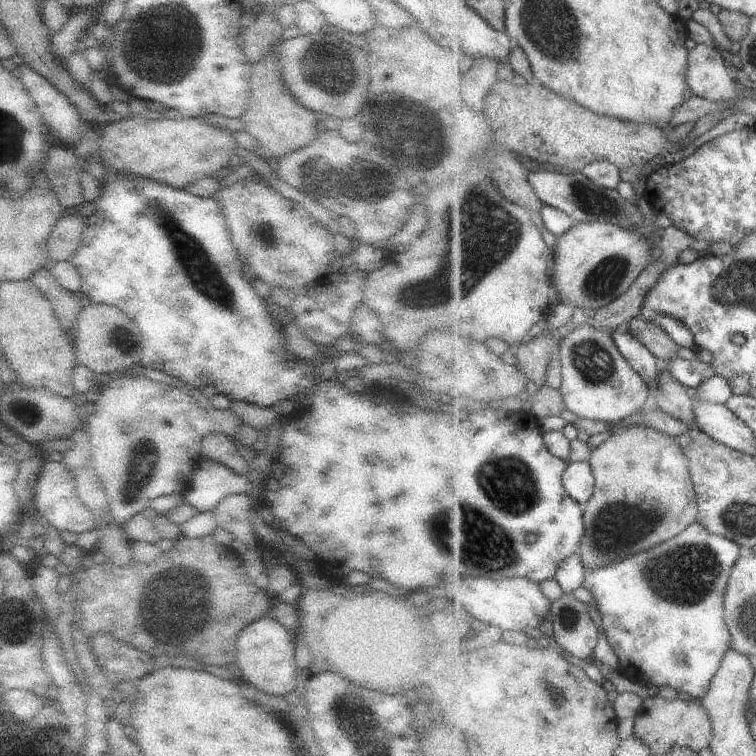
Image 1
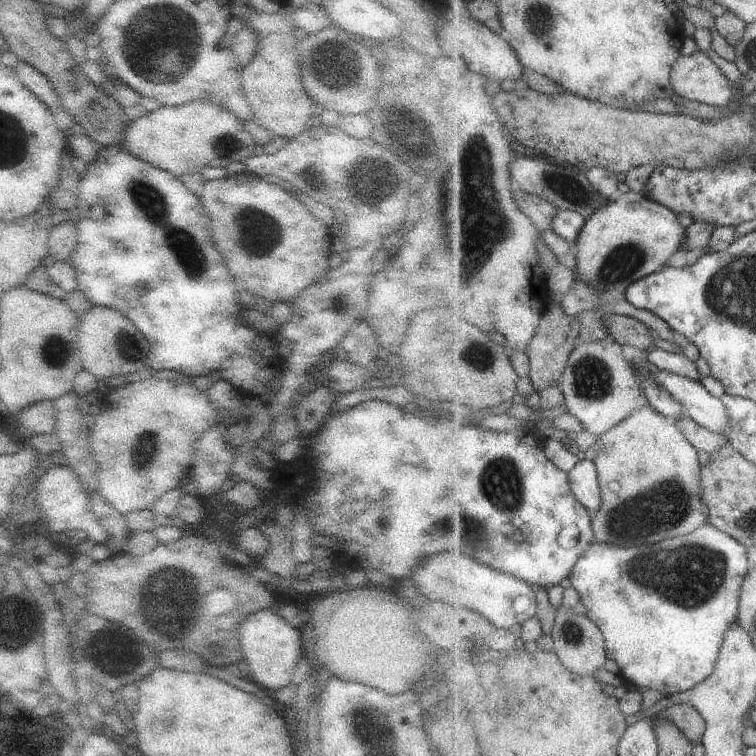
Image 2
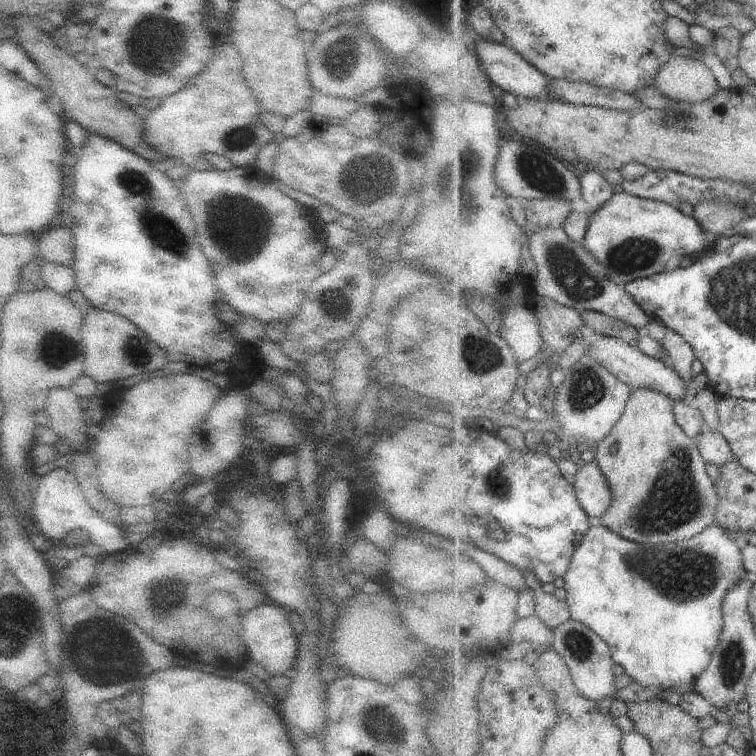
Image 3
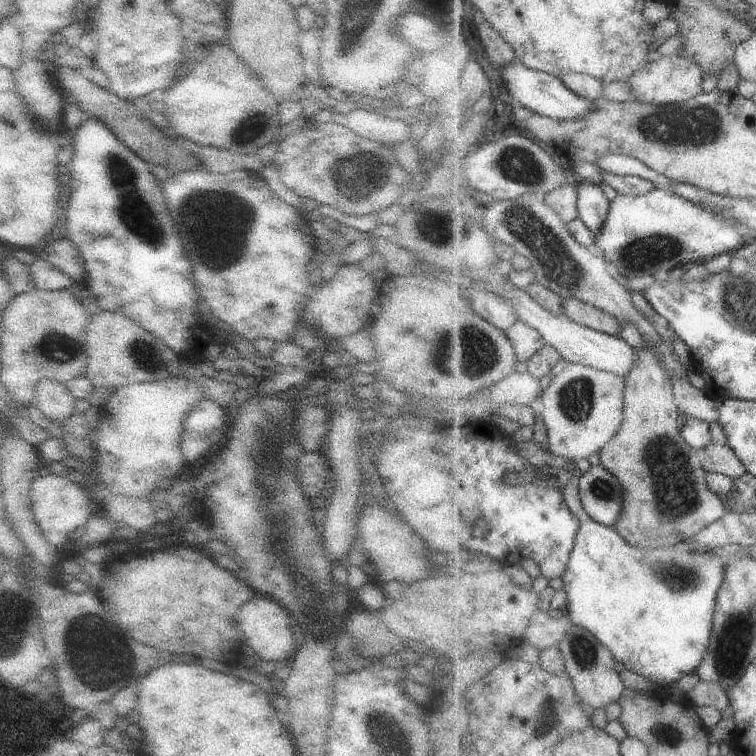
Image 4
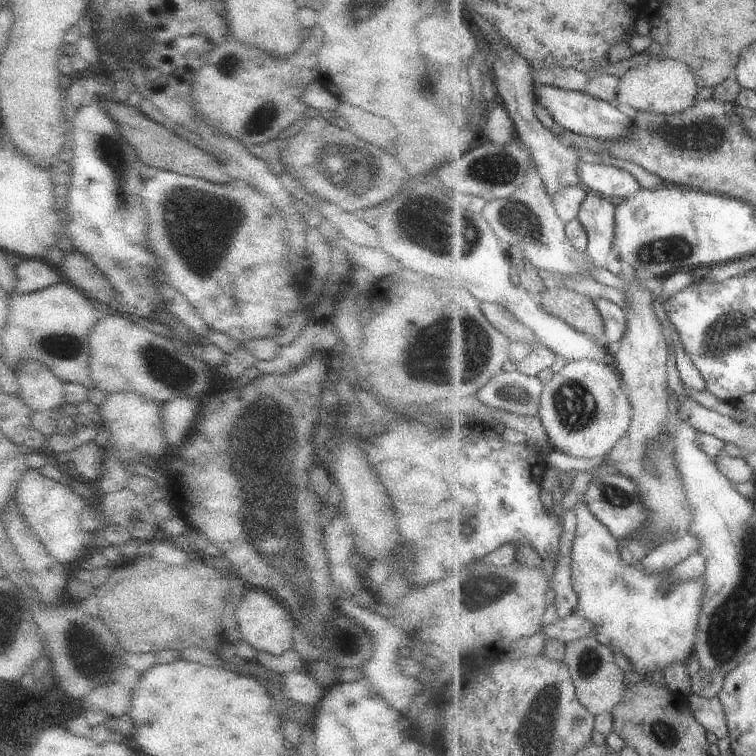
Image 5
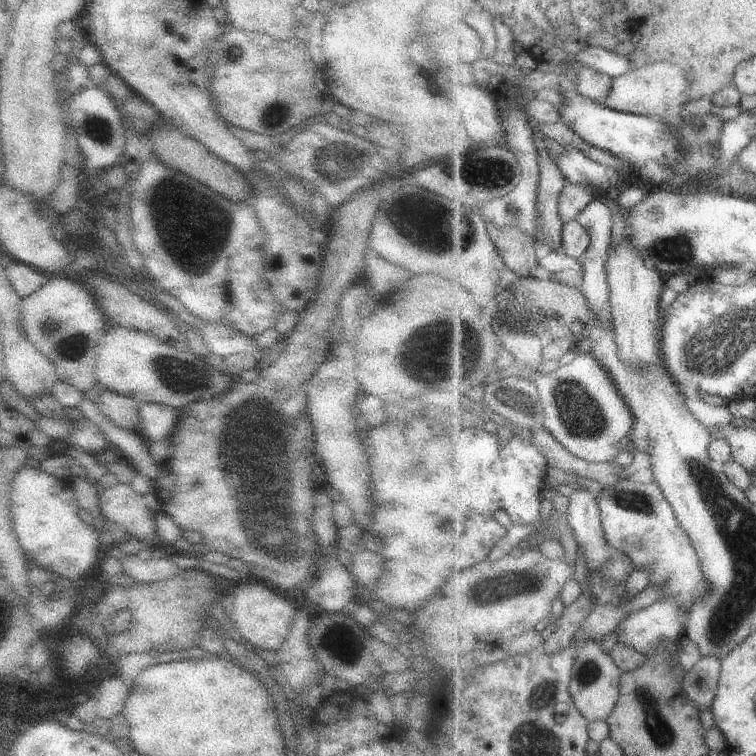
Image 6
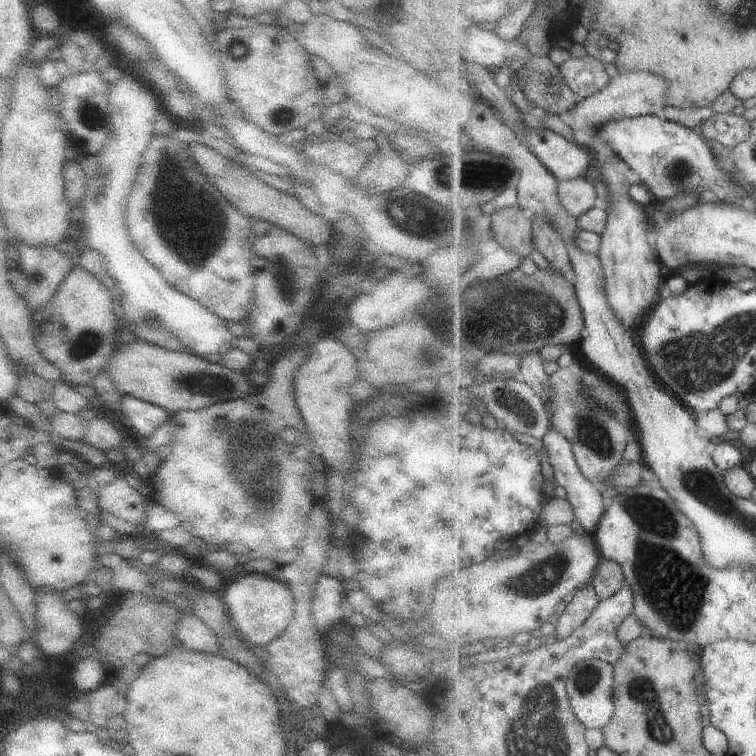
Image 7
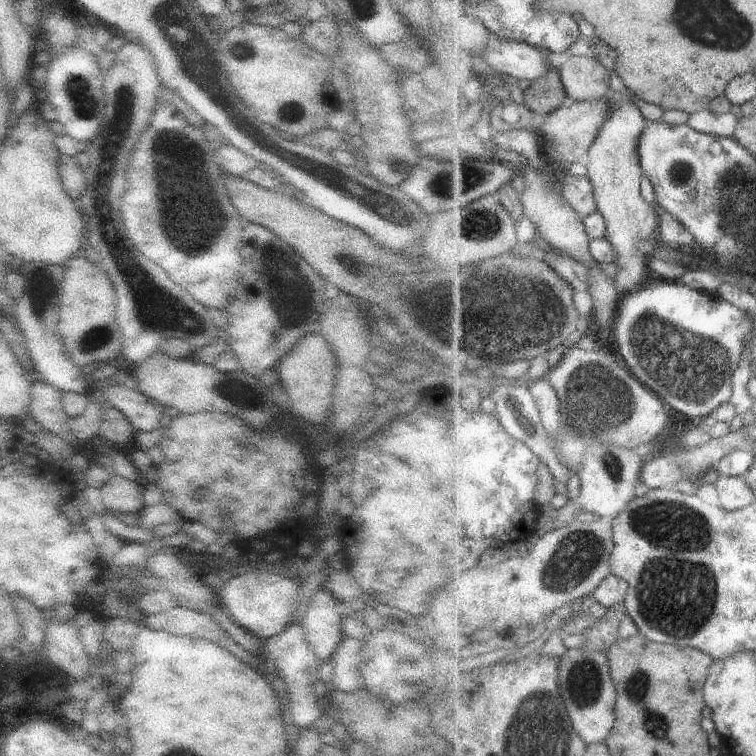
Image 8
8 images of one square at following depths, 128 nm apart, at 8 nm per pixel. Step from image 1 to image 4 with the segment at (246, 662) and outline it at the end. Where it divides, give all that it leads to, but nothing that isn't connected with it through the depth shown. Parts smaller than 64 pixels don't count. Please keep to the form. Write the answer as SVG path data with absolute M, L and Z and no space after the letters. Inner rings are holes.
M262 594L253 596L241 607L237 620L239 628L246 638L246 645L251 647L258 659L282 664L290 663L296 655L294 636L289 629L291 628L289 612L269 596L265 597Z

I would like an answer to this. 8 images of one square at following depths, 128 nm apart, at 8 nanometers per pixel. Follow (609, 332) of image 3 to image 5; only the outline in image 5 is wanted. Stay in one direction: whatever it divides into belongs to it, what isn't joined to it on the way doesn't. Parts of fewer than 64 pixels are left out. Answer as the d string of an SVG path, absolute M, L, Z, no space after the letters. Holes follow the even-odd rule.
M561 286L545 288L539 300L546 312L594 339L605 330L605 319L591 297Z

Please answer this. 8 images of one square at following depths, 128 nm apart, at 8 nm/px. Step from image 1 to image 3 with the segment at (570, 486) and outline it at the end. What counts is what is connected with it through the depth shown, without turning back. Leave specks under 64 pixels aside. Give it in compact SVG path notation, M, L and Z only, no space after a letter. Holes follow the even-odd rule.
M595 460L581 463L572 483L580 505L592 519L596 520L607 512L612 504L613 493L604 472Z

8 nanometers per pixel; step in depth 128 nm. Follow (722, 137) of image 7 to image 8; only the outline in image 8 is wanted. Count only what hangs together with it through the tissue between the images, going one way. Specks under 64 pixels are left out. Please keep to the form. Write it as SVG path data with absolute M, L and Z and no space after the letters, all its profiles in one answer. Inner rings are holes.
M703 109L692 113L687 124L702 133L734 138L739 119L733 112L714 113L711 109Z

